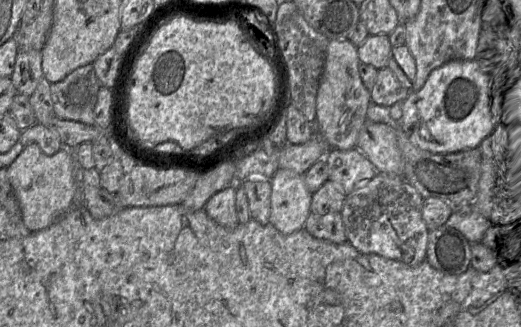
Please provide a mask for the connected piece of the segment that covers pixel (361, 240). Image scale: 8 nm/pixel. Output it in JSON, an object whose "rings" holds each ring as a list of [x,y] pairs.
{"rings":[[[377,174],[347,194],[341,210],[347,241],[363,253],[374,253],[384,258],[416,266],[426,259],[429,229],[422,218],[424,198],[401,174]]]}

